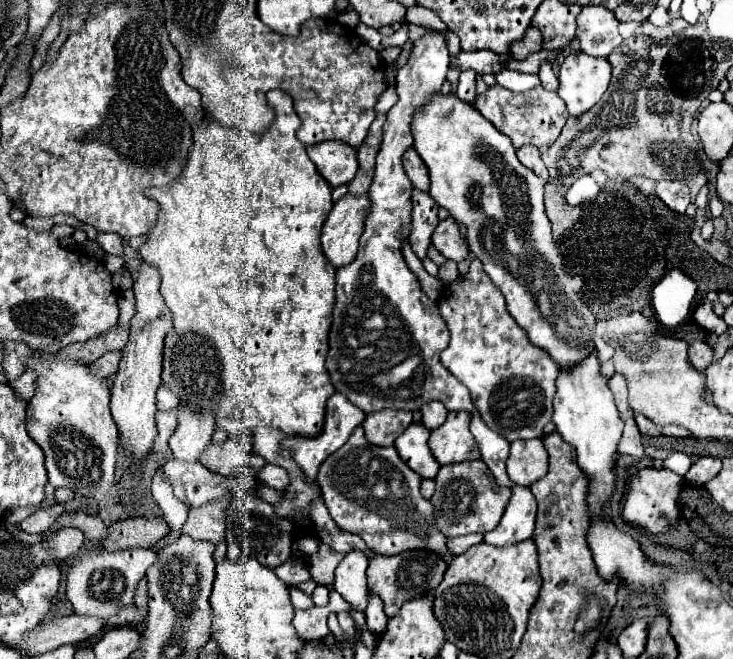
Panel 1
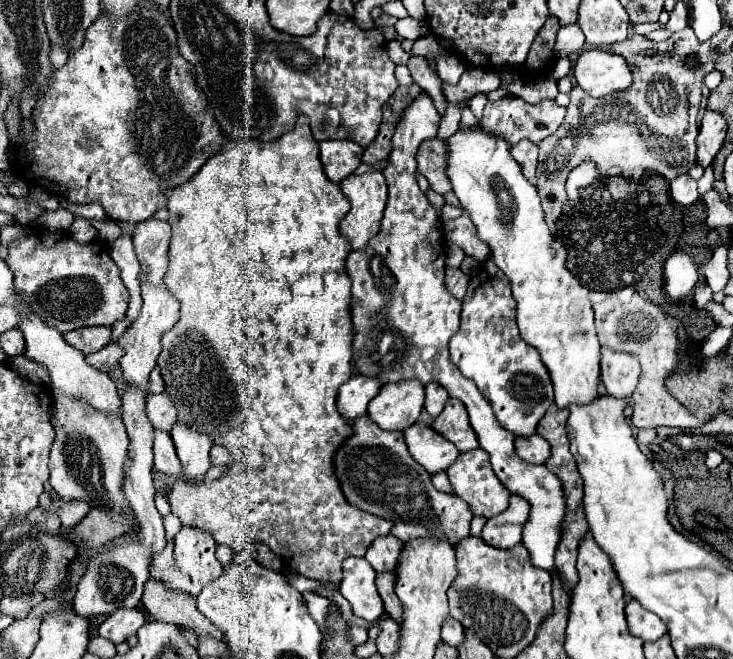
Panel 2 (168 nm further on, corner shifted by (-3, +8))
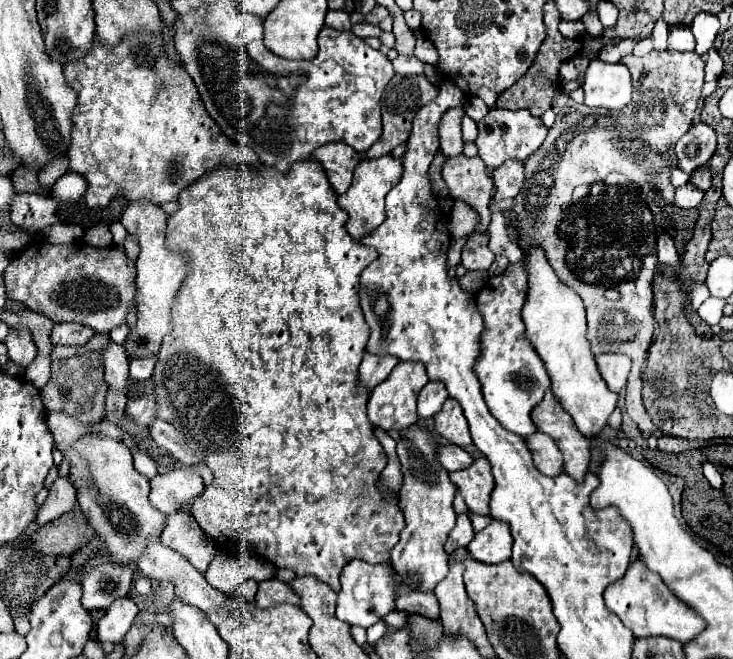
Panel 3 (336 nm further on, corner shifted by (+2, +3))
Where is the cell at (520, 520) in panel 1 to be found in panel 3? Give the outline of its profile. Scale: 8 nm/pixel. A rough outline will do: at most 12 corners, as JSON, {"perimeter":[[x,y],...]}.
{"perimeter":[[492,519],[468,551],[484,563],[512,555],[510,525]]}

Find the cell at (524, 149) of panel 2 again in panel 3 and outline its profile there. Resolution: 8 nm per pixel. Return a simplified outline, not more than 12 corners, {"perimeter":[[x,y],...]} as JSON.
{"perimeter":[[508,159],[492,175],[494,201],[514,199],[524,161]]}

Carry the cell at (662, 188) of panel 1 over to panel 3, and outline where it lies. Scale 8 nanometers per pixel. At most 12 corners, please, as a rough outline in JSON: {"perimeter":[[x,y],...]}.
{"perimeter":[[696,185],[676,187],[676,207],[694,209],[704,193]]}

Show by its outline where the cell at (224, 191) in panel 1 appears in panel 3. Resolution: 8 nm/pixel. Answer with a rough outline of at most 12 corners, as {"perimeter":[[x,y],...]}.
{"perimeter":[[318,161],[178,195],[158,417],[224,553],[338,591],[404,515],[376,251]]}

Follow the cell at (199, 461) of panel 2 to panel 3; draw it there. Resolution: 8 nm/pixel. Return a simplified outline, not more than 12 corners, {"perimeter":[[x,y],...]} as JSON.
{"perimeter":[[192,465],[150,482],[149,501],[162,513],[186,509],[204,491]]}

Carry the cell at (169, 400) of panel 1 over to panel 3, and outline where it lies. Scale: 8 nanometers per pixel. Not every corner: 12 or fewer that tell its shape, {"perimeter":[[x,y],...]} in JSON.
{"perimeter":[[156,357],[132,359],[130,377],[148,381],[154,371]]}

